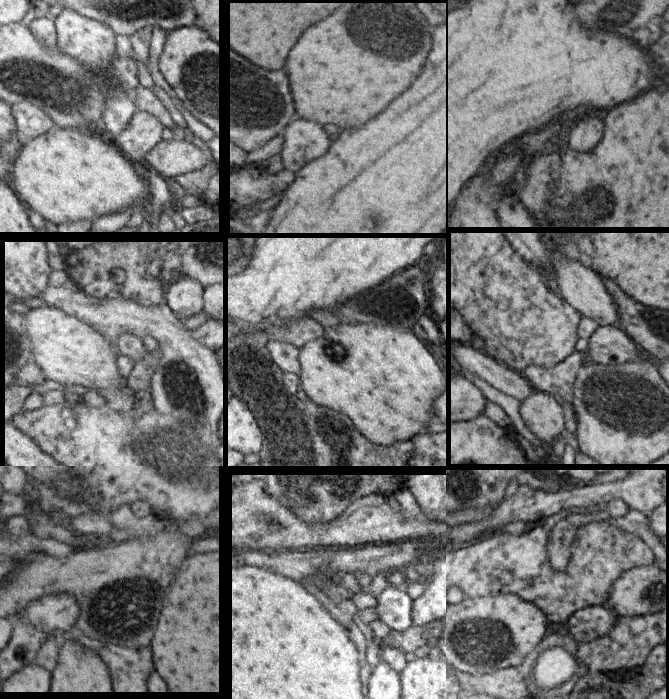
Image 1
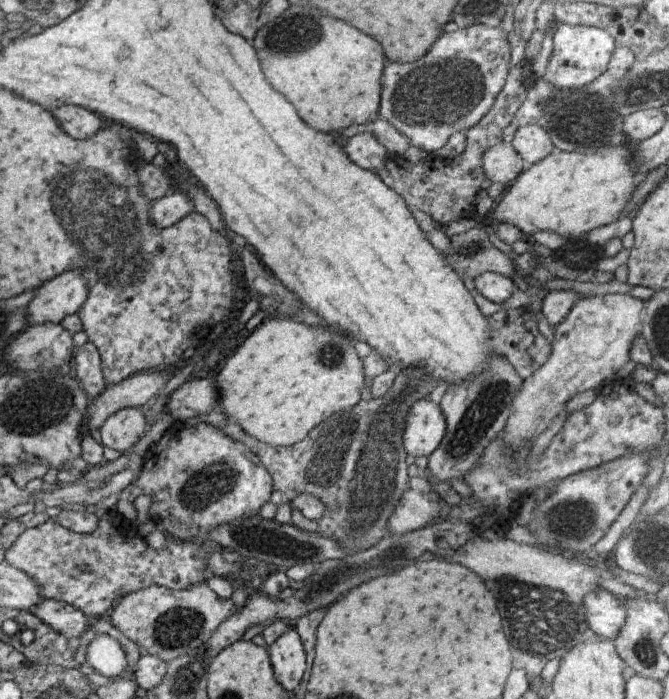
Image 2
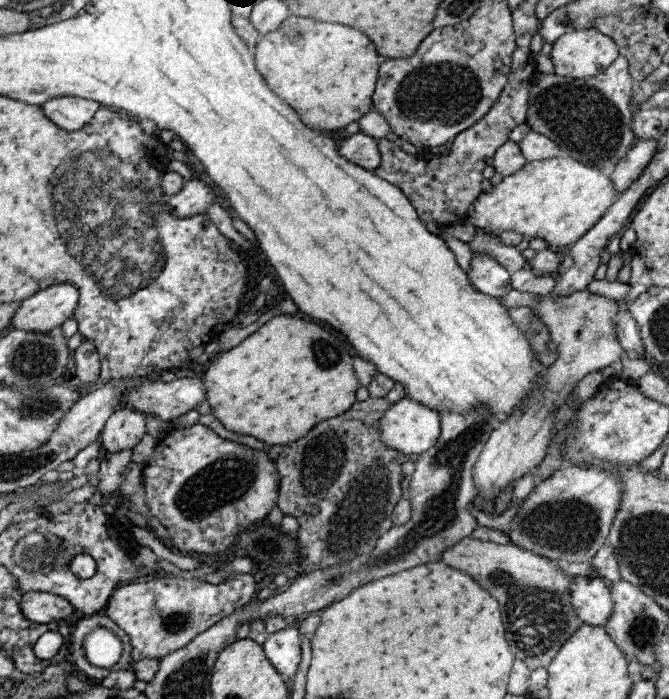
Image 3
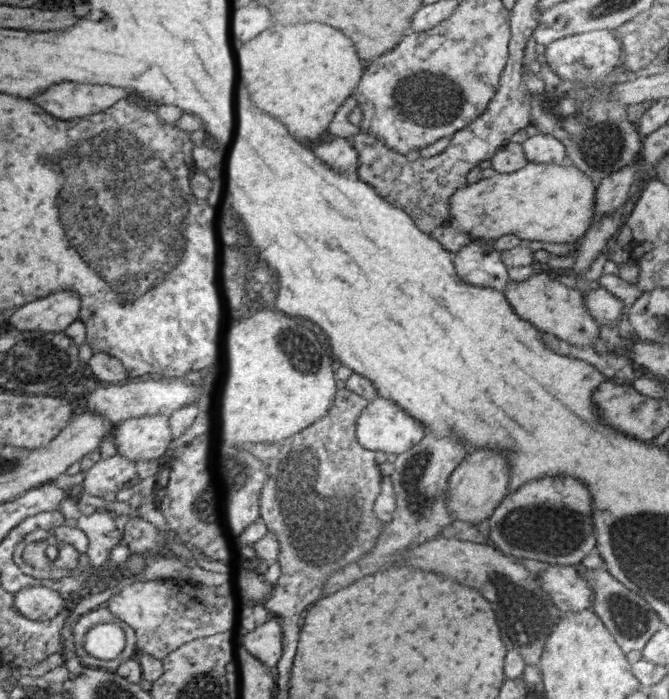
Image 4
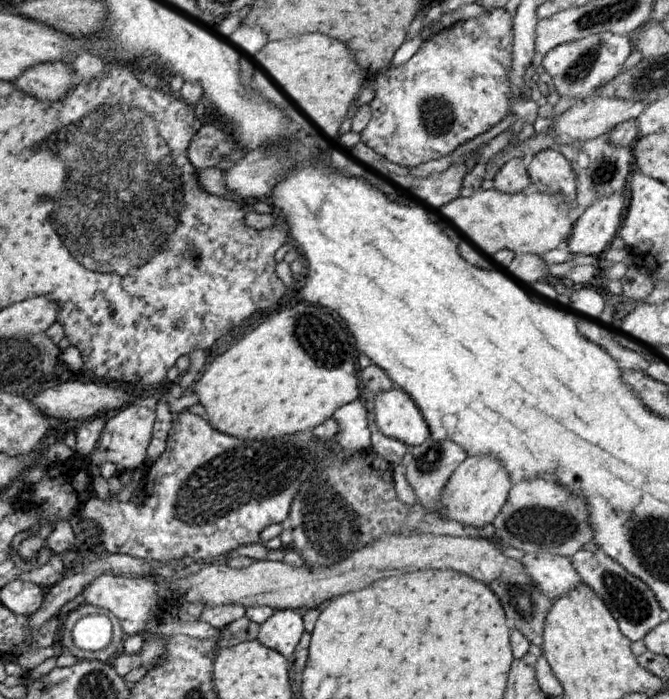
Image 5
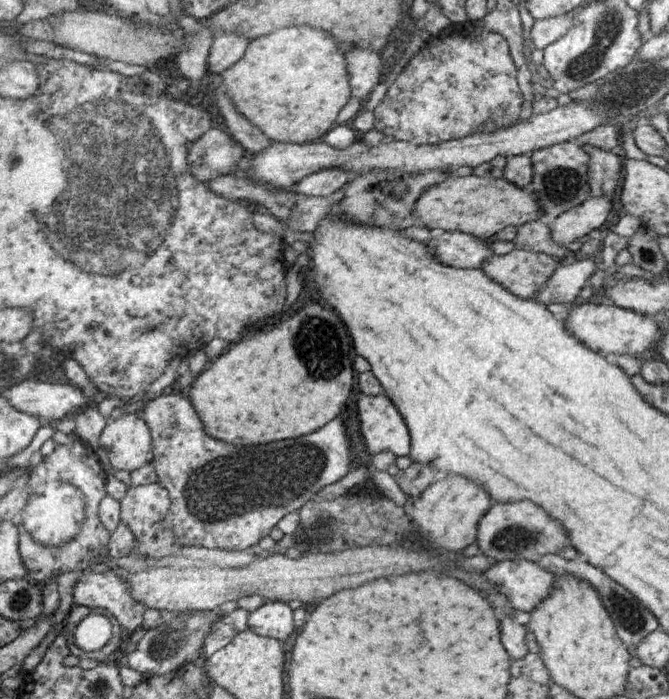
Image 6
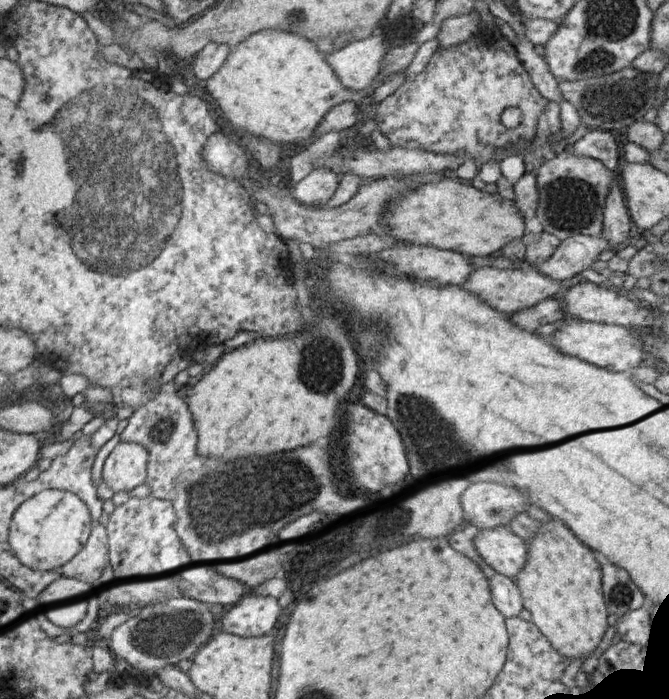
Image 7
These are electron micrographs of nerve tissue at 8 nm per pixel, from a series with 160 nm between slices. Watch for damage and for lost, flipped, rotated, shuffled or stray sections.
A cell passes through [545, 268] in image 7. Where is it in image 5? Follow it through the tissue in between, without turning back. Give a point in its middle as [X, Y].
[593, 229]

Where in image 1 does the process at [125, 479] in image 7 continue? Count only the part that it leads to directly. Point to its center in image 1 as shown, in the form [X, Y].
[542, 416]

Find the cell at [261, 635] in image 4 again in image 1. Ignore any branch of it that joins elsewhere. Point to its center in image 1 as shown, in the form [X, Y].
[383, 689]

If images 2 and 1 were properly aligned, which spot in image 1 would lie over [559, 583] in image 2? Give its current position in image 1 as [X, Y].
[111, 573]

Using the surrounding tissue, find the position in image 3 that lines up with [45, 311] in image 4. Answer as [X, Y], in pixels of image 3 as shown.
[34, 312]

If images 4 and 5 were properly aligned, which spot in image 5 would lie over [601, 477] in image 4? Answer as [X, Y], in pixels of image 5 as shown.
[612, 468]

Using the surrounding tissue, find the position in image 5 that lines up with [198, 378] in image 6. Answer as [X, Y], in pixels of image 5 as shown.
[198, 375]

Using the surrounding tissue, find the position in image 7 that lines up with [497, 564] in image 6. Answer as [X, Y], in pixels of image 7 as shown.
[492, 538]

